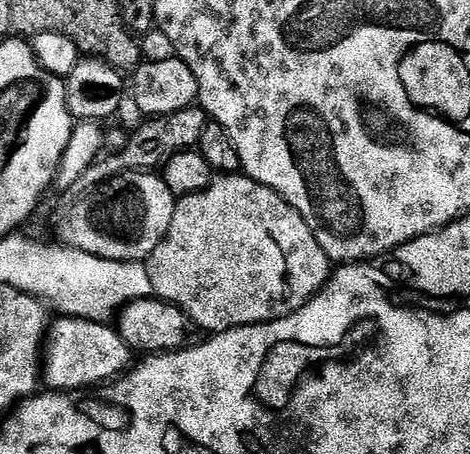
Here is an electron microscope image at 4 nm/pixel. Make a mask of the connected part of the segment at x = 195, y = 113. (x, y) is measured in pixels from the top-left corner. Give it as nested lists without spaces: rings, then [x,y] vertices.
[[[200,104],[187,107],[183,111],[175,111],[175,115],[166,117],[150,117],[140,122],[134,133],[128,134],[125,146],[121,149],[112,150],[108,155],[96,160],[93,165],[87,167],[83,175],[76,180],[74,190],[78,194],[88,193],[99,183],[110,181],[120,173],[140,173],[142,171],[157,171],[164,166],[170,157],[177,153],[184,153],[186,149],[197,146],[203,135],[203,127],[207,124],[207,114]]]

